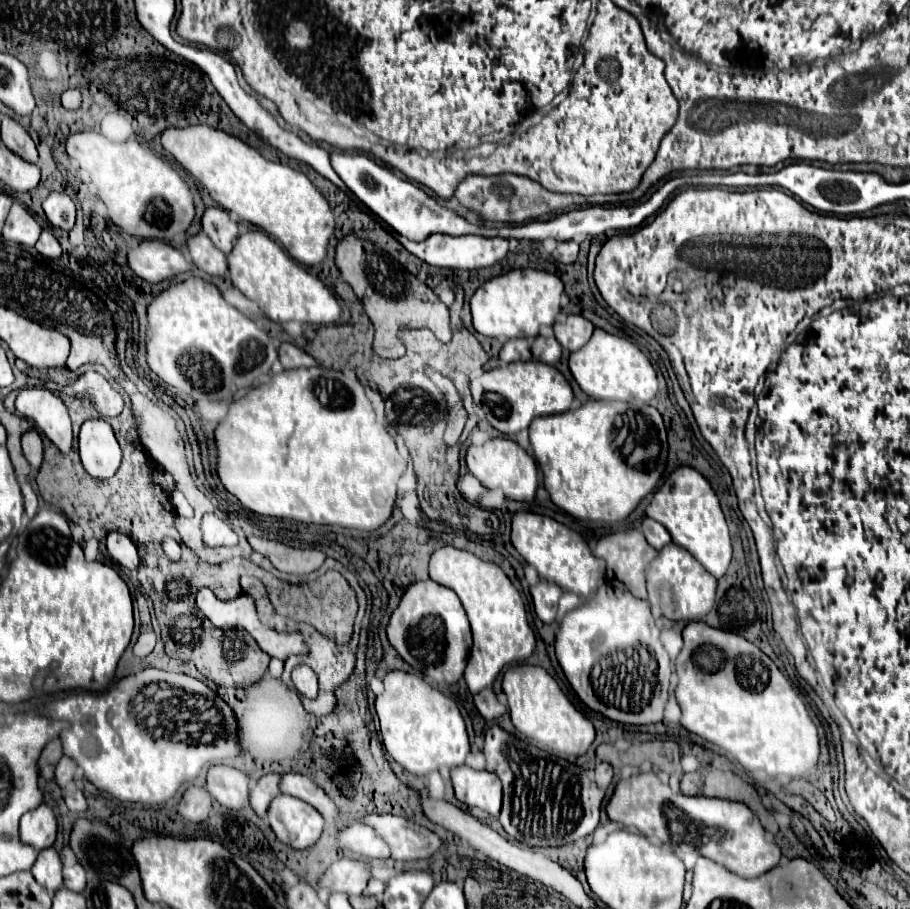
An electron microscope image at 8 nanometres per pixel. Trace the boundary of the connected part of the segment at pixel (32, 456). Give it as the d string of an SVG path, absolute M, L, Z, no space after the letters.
M30 429L28 433L22 435L22 449L24 449L24 457L28 459L30 467L38 471L42 465L42 457L44 457L44 445L36 429Z

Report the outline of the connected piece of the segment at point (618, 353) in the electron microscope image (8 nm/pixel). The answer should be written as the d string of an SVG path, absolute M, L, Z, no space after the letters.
M596 329L592 339L570 355L570 371L580 389L592 399L600 401L630 401L638 399L650 403L658 393L658 377L646 355L630 341Z

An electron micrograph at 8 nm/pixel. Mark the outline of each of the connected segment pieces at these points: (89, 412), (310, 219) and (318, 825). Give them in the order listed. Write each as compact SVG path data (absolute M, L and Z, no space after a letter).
M64 395L62 399L64 399L64 403L66 403L68 411L70 411L70 417L72 417L72 421L74 421L74 431L76 431L86 419L90 419L90 417L100 417L100 413L98 413L96 407L92 405L90 397L86 397L86 395L80 395L80 397Z
M208 125L166 129L162 133L162 145L208 189L210 197L222 209L236 213L242 221L268 233L292 259L306 267L318 265L326 259L328 243L336 229L334 213L324 195L302 171L266 161L254 147L246 145L238 137Z
M278 795L272 801L268 821L276 837L294 849L314 845L324 829L324 819L312 805L288 795Z

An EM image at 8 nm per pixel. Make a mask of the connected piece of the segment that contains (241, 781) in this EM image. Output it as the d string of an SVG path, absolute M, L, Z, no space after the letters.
M226 765L210 767L206 789L220 805L228 809L242 809L244 805L248 805L250 795L248 775L238 769Z

